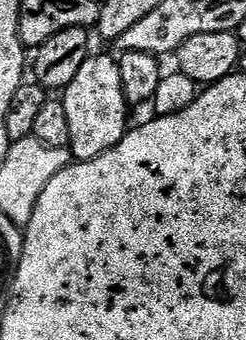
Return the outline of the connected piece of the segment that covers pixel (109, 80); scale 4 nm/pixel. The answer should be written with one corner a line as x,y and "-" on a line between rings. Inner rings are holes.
90,54
79,74
75,74
63,89
63,99
71,129
68,149
74,161
94,160
99,154
107,154
107,150
114,148
130,127
131,105
125,100
120,66
114,57

